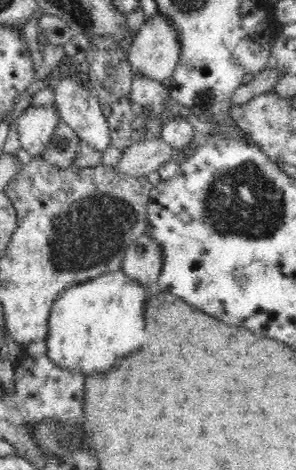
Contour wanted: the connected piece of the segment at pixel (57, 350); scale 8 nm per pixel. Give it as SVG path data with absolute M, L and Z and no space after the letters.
M123 270L100 275L79 285L71 285L60 293L50 309L45 355L51 358L56 366L81 372L86 377L110 370L112 366L120 364L122 356L136 352L140 346L148 342L148 336L144 334L144 309L148 295L154 291L158 291L156 286L142 286L128 278Z

